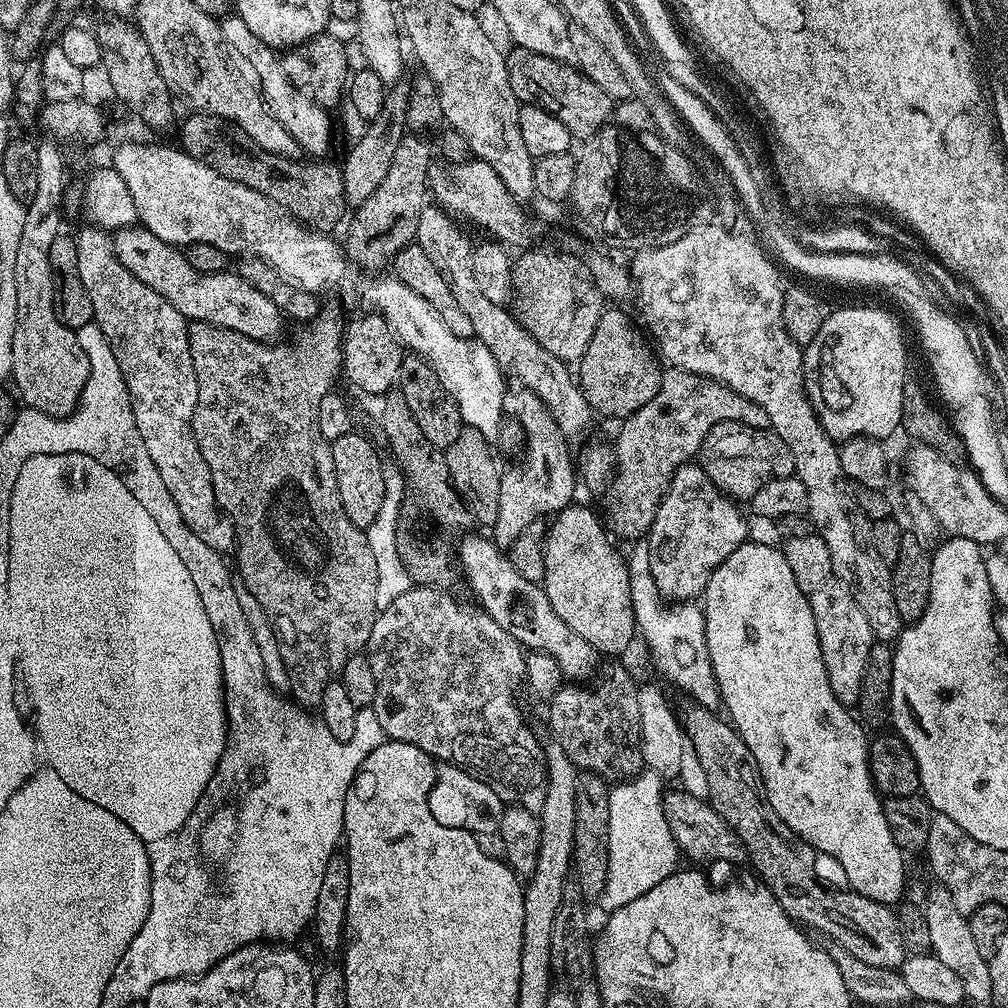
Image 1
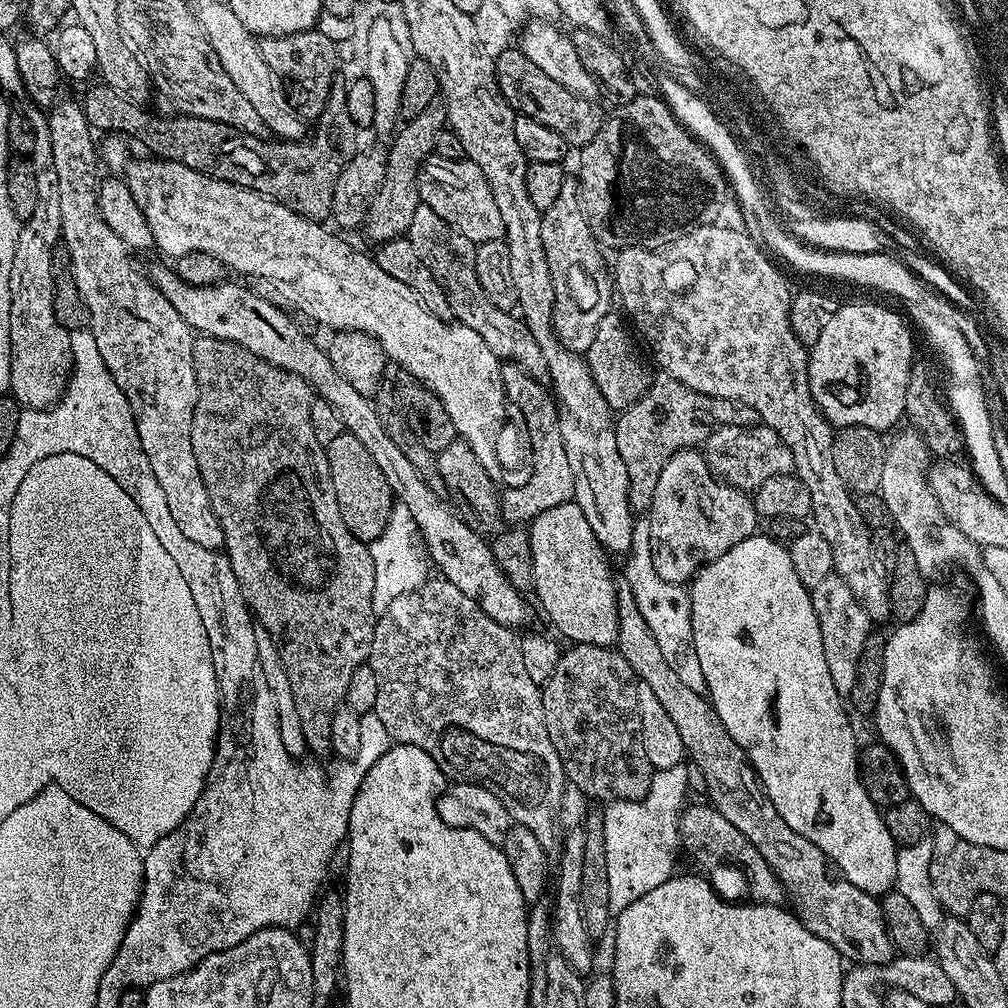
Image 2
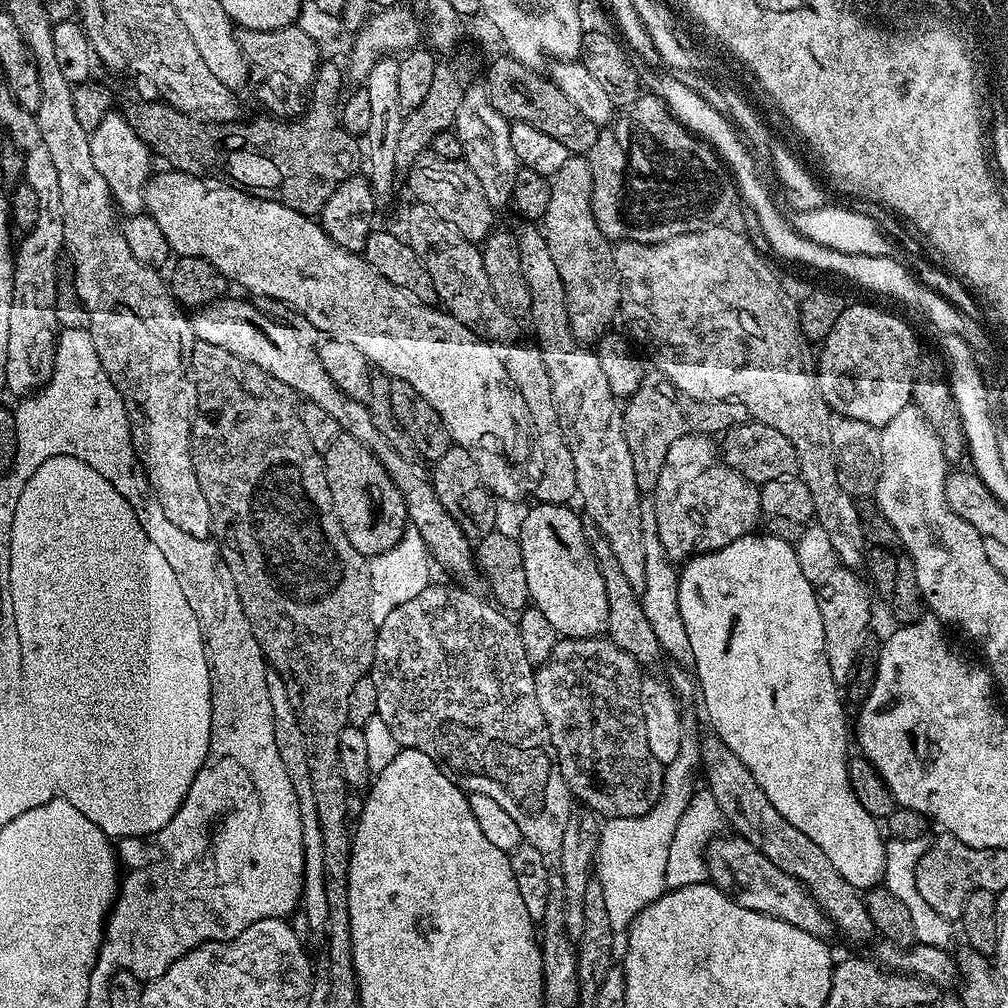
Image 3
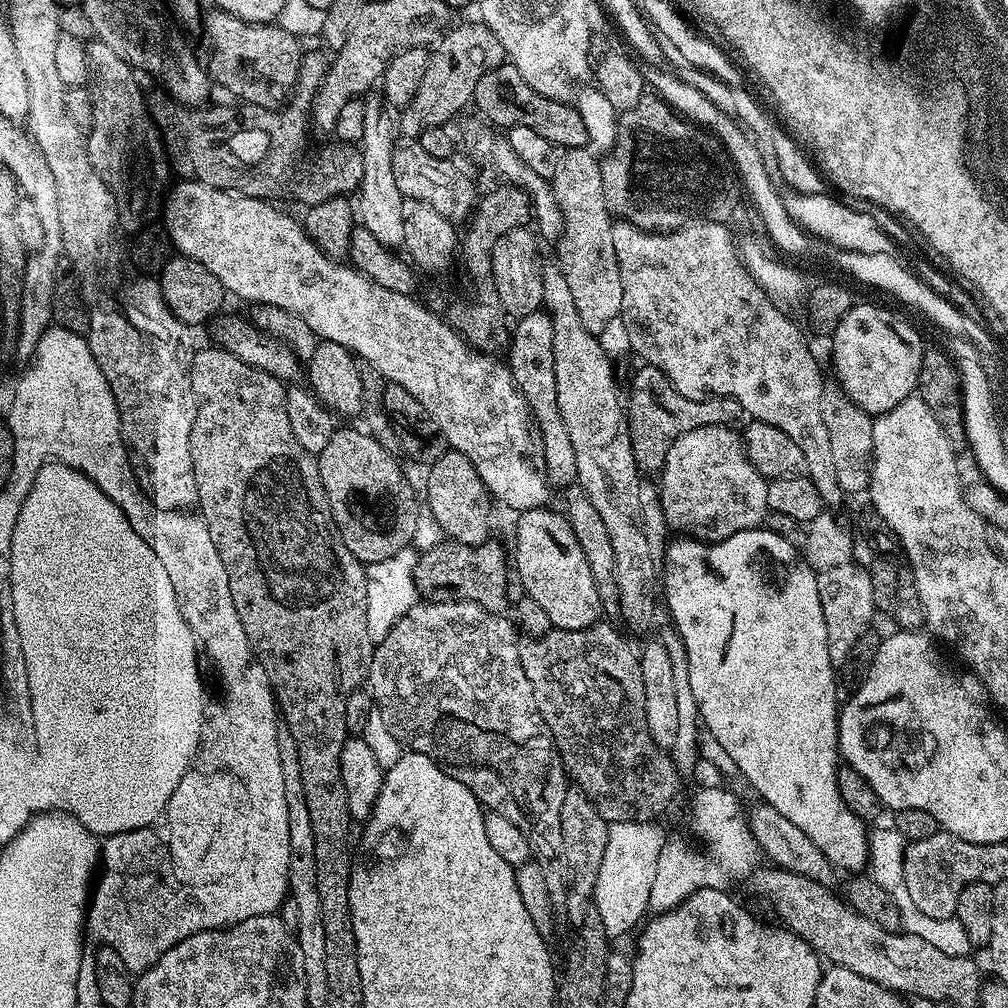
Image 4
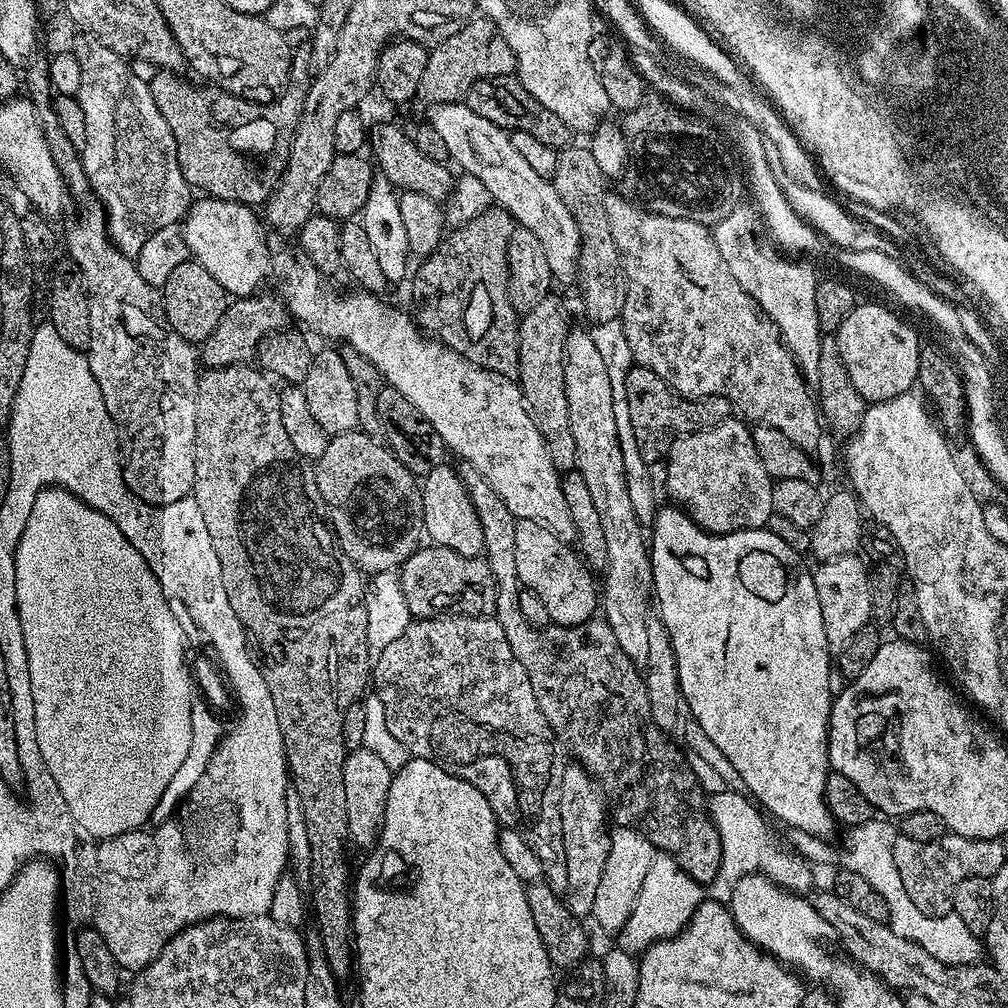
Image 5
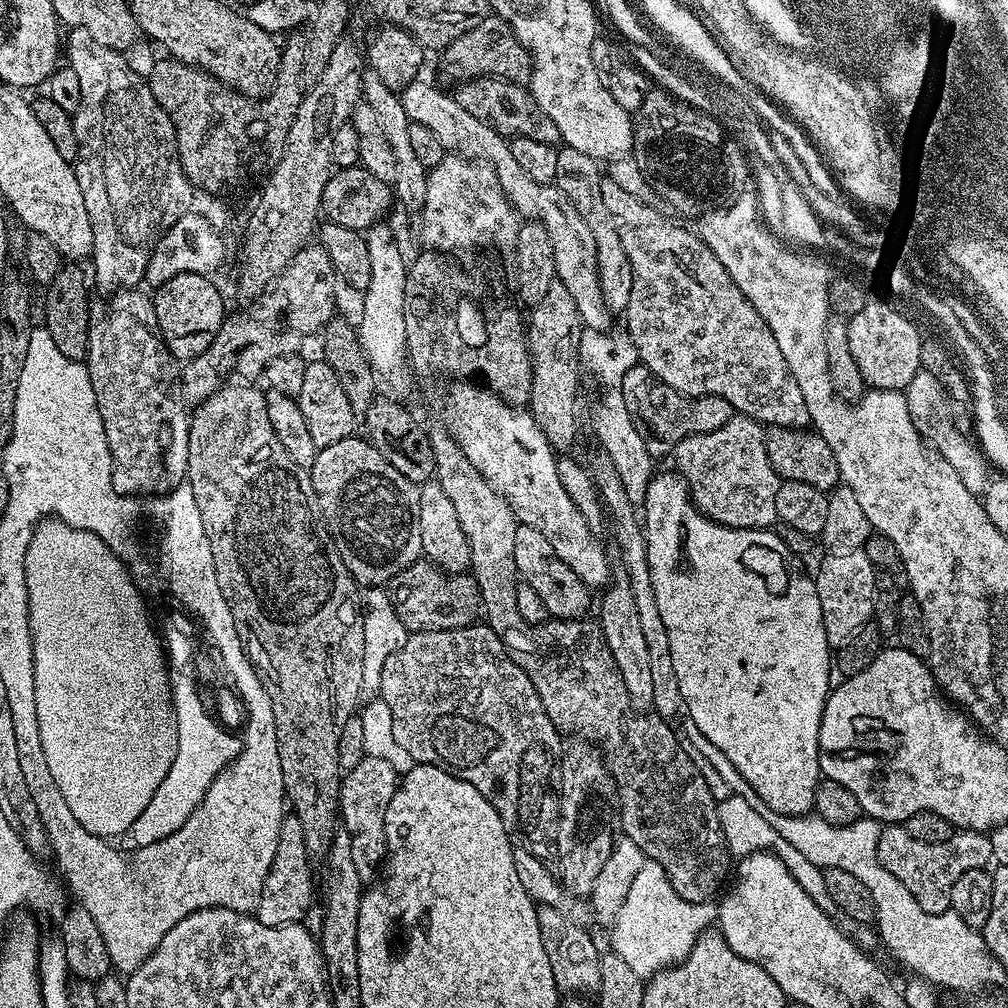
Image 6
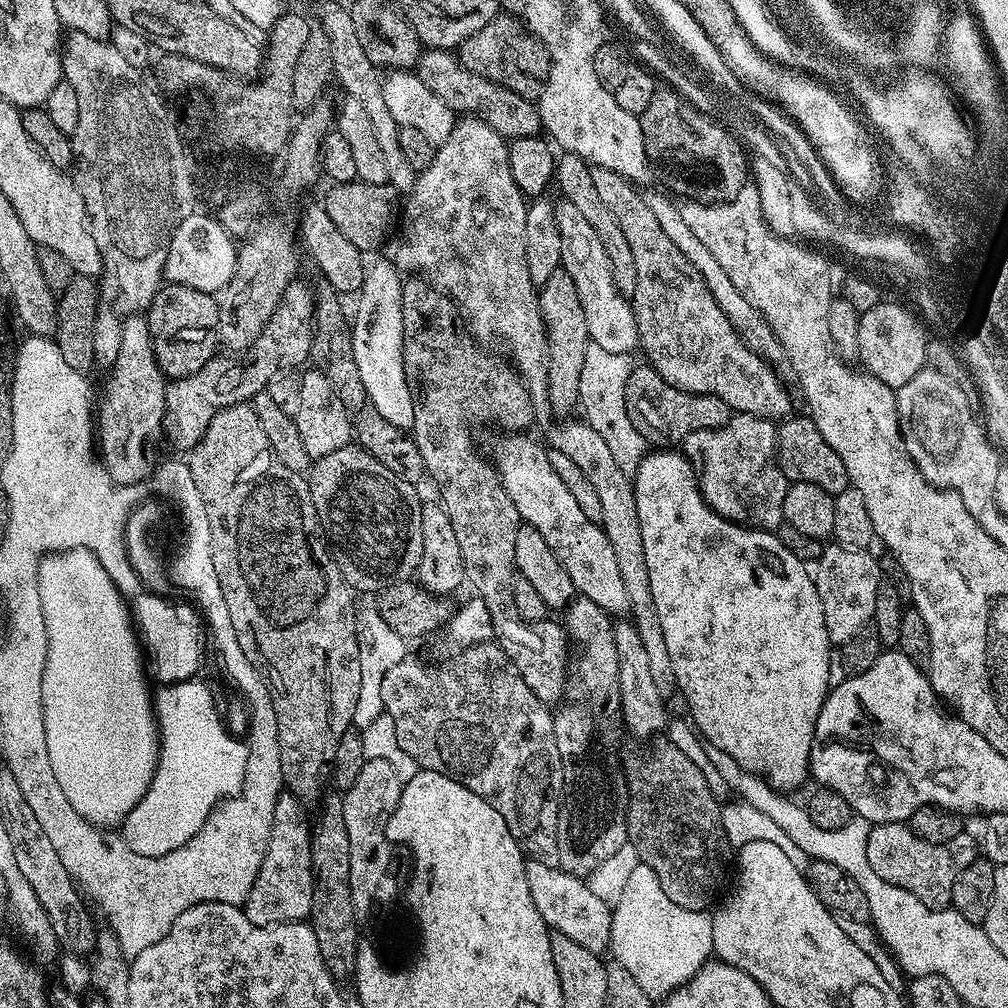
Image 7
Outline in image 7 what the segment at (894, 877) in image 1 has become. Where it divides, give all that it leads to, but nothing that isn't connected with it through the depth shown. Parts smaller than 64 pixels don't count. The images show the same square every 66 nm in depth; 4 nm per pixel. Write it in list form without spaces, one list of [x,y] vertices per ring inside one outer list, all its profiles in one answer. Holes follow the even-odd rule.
[[[652,450],[642,458],[642,462],[638,466],[638,470],[634,473],[632,480],[632,489],[634,490],[634,498],[638,506],[638,526],[642,526],[642,550],[646,554],[646,574],[650,574],[650,590],[654,593],[654,610],[658,610],[658,623],[662,625],[662,635],[666,638],[666,650],[670,654],[670,663],[674,665],[674,678],[679,695],[684,695],[684,700],[688,703],[687,715],[690,717],[691,723],[694,725],[701,737],[710,742],[714,742],[714,746],[718,746],[718,750],[726,750],[726,754],[730,754],[730,758],[734,758],[734,762],[738,762],[738,766],[742,766],[746,770],[753,772],[755,776],[760,776],[770,787],[776,789],[777,792],[783,794],[792,794],[795,788],[800,788],[810,776],[810,765],[812,763],[812,743],[816,737],[816,723],[818,722],[818,714],[824,709],[824,700],[830,691],[830,683],[828,684],[828,663],[833,663],[834,652],[828,642],[826,634],[826,618],[822,614],[822,602],[818,598],[818,590],[816,589],[816,581],[813,573],[806,569],[805,561],[799,560],[779,541],[779,538],[768,530],[757,530],[747,526],[732,523],[731,520],[722,518],[715,510],[713,510],[702,498],[700,487],[696,484],[696,475],[692,469],[692,463],[686,459],[683,451],[680,450]]]

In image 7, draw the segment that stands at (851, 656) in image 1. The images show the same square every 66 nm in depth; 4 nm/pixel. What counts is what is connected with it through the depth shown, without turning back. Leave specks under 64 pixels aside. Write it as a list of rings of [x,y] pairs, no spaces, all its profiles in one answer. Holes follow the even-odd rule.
[[[832,542],[815,561],[814,579],[818,598],[822,602],[822,614],[826,618],[829,645],[842,645],[854,634],[858,634],[858,630],[865,628],[872,619],[882,579],[880,561],[864,548],[850,548],[846,544]]]

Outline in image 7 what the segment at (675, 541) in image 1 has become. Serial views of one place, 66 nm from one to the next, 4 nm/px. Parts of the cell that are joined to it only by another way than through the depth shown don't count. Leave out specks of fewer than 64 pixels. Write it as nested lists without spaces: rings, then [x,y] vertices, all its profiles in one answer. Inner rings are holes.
[[[741,412],[731,416],[726,426],[714,430],[694,430],[694,434],[684,439],[682,451],[692,463],[702,498],[722,518],[757,530],[775,530],[784,523],[784,502],[790,481],[776,462],[776,430],[777,425],[773,421]]]

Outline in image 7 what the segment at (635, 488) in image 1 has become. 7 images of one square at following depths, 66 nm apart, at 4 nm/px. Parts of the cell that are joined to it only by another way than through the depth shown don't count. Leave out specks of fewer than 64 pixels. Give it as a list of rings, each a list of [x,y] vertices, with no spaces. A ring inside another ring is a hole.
[[[651,366],[643,367],[633,367],[630,378],[626,378],[626,414],[630,414],[630,422],[634,422],[634,430],[638,430],[638,434],[642,434],[642,438],[649,445],[660,450],[667,449],[669,446],[683,445],[684,439],[694,434],[694,430],[721,428],[726,426],[728,419],[734,415],[732,407],[722,402],[722,398],[714,394],[694,394],[675,388],[670,386],[670,382],[666,382],[666,378],[659,376]]]

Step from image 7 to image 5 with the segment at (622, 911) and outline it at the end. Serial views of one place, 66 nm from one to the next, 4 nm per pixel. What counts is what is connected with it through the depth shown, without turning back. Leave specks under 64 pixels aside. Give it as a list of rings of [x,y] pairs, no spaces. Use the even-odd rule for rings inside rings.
[[[657,851],[650,862],[650,871],[642,881],[642,890],[638,890],[634,910],[626,926],[618,933],[619,947],[626,952],[642,954],[659,940],[677,936],[688,925],[689,918],[696,913],[696,907],[705,899],[705,889],[680,869],[676,859]]]

